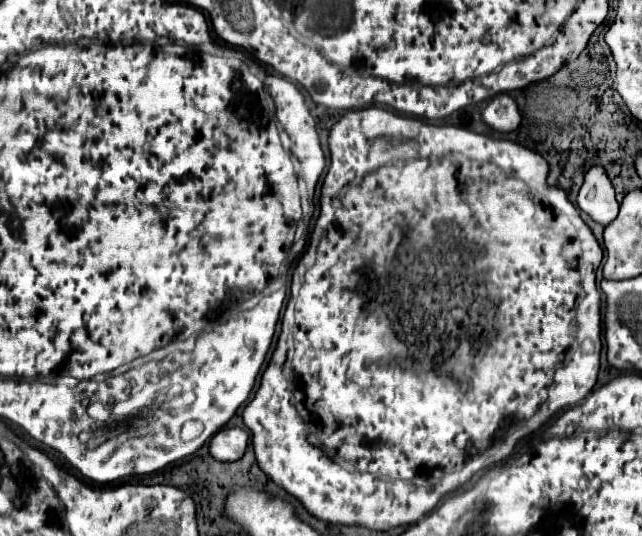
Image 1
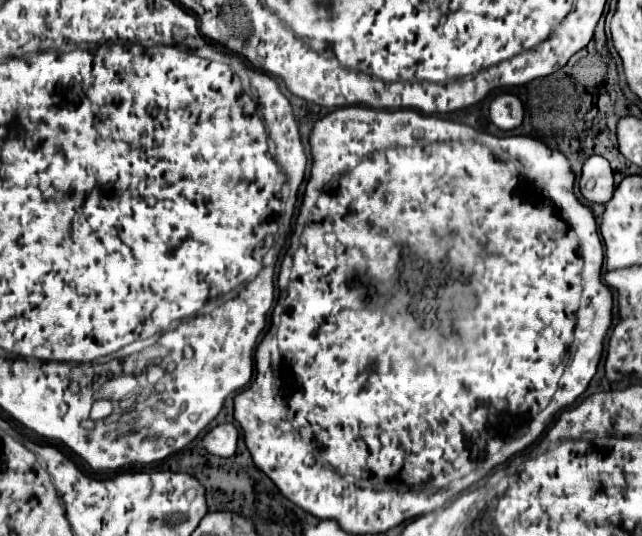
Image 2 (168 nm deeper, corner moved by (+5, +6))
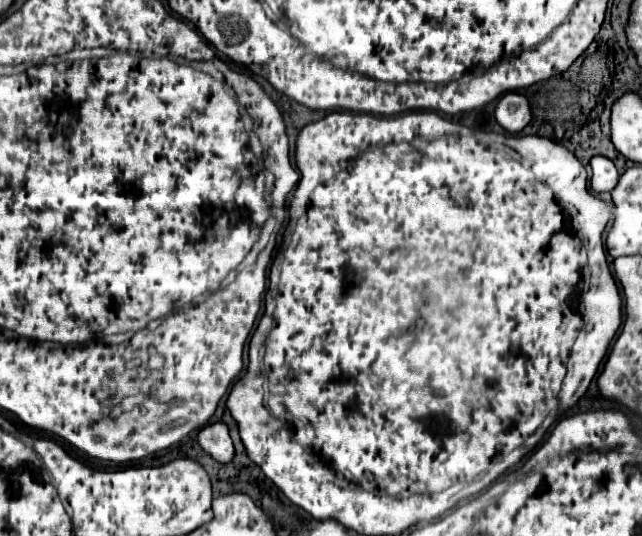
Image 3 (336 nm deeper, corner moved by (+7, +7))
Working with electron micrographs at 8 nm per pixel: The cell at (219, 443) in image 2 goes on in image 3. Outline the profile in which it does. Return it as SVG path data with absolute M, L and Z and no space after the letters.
M210 423L198 433L200 447L220 463L228 463L234 457L234 445L228 435L226 423Z

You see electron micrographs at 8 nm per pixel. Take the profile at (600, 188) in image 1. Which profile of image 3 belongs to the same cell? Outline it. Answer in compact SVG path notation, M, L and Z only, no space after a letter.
M596 155L590 161L592 167L592 179L590 179L590 187L596 193L604 193L604 191L612 191L618 183L618 171L614 167L614 163L608 157Z

